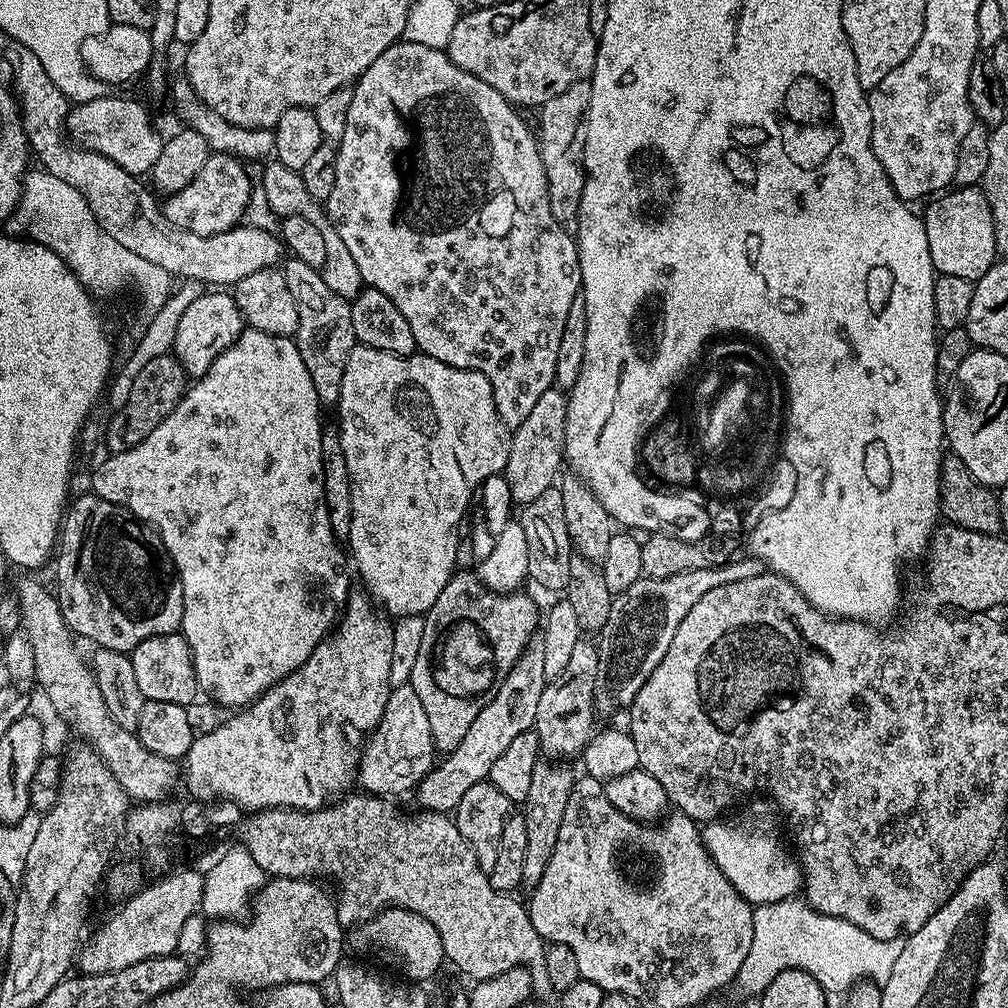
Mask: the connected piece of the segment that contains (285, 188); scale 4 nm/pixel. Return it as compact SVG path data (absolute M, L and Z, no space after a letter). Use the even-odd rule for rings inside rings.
M277 162L265 163L263 168L264 192L262 191L262 200L264 204L273 210L288 208L284 210L287 210L291 215L310 218L310 222L314 222L314 226L318 226L318 230L322 230L326 238L326 262L322 269L326 286L330 286L330 290L334 290L334 294L345 298L358 296L362 289L360 271L358 266L354 266L354 258L350 258L350 250L346 250L346 242L342 242L342 238L338 238L338 234L330 227L325 205L321 201L315 200L310 194L310 190L306 190L306 182L300 177L299 171L287 169L286 166Z

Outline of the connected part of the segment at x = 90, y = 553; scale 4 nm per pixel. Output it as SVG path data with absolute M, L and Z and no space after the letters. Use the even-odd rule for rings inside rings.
M94 494L80 496L67 505L60 526L56 560L56 589L64 620L77 637L93 640L93 645L115 652L131 653L138 642L162 634L180 632L182 622L182 582L160 537L140 523L127 508L111 504Z

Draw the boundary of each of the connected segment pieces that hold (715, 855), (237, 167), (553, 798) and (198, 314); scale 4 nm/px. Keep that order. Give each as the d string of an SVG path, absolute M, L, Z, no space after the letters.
M756 804L749 816L740 816L733 824L708 822L702 828L704 844L718 870L726 874L734 890L738 890L738 894L753 906L791 900L802 888L800 865L795 855L780 845L777 813L773 812L767 812L762 805Z
M226 152L209 155L206 166L198 170L194 182L182 190L171 193L168 201L163 201L164 217L173 228L190 230L190 234L213 236L229 232L245 219L247 204L254 195L252 180L239 156Z
M537 762L534 766L534 775L530 777L530 794L526 794L522 802L522 815L526 818L526 859L522 865L522 878L524 879L523 887L528 890L536 887L546 870L546 864L550 862L550 854L554 854L554 842L558 842L558 830L562 830L562 814L566 814L566 802L570 802L570 790L574 779L574 773L560 765L563 763L544 763Z
M208 290L203 296L194 298L190 307L178 321L178 334L174 334L174 353L189 378L198 378L210 370L214 358L222 354L240 337L246 325L236 305L236 297L228 290Z

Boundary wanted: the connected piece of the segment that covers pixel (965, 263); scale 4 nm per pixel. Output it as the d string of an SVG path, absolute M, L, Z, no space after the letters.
M960 186L955 190L957 192L945 191L939 198L933 199L929 203L933 204L922 212L926 242L930 242L930 258L939 275L954 274L954 278L966 278L975 282L998 259L994 218L990 202L979 187Z

